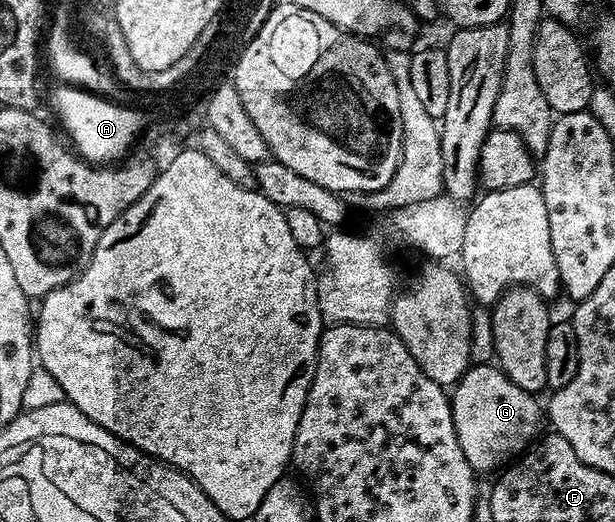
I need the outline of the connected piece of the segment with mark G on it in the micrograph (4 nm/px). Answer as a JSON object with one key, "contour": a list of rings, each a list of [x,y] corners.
{"contour":[[[474,364],[463,374],[453,387],[450,407],[460,448],[475,472],[505,467],[539,437],[542,422],[544,426],[544,410],[538,407],[538,400],[524,388],[516,388],[497,365]]]}

